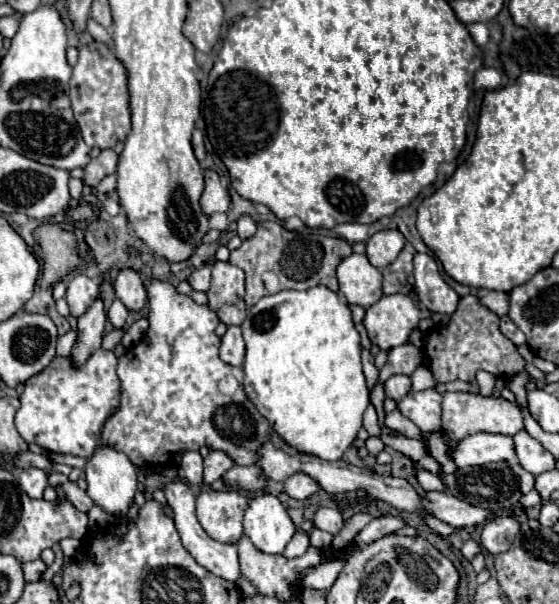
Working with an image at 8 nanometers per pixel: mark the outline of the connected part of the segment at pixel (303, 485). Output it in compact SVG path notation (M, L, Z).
M293 474L285 480L283 486L285 486L285 492L295 500L305 500L305 498L317 494L317 490L319 490L319 484L307 474Z

